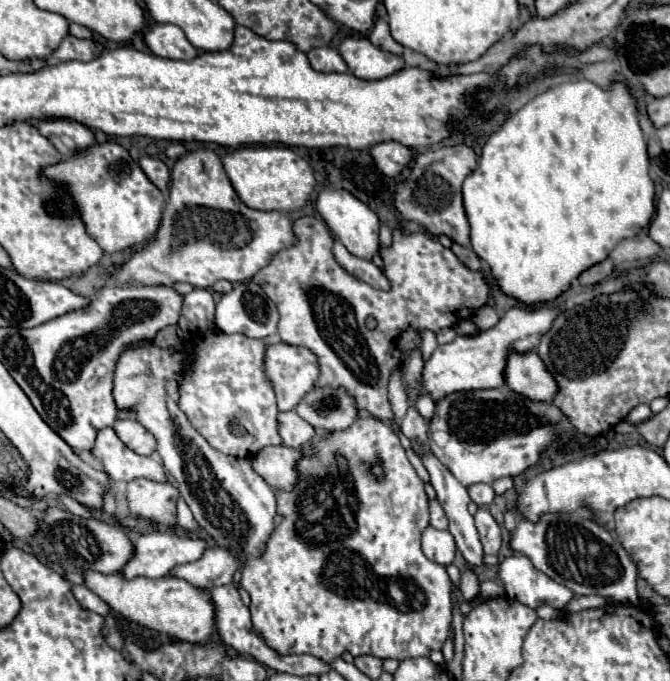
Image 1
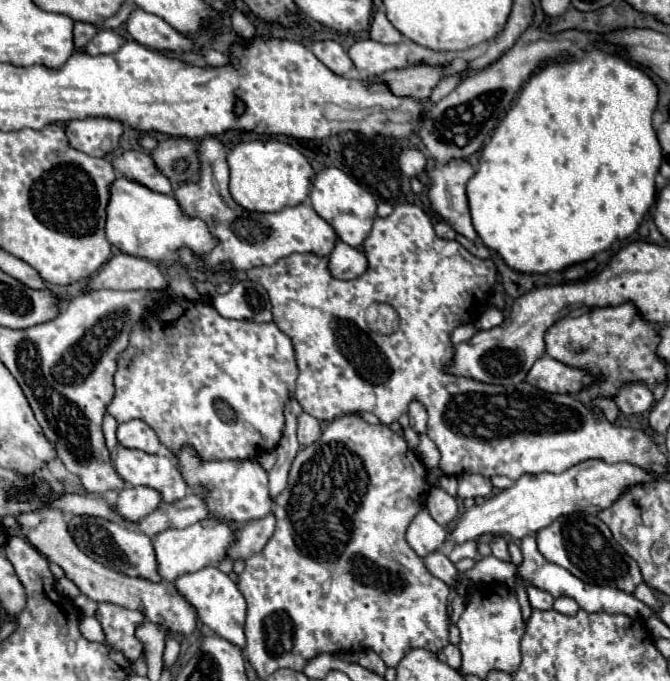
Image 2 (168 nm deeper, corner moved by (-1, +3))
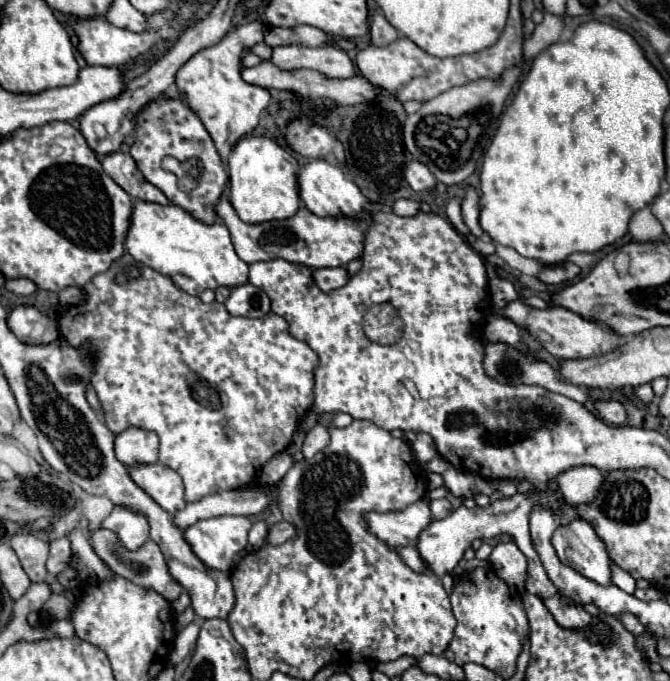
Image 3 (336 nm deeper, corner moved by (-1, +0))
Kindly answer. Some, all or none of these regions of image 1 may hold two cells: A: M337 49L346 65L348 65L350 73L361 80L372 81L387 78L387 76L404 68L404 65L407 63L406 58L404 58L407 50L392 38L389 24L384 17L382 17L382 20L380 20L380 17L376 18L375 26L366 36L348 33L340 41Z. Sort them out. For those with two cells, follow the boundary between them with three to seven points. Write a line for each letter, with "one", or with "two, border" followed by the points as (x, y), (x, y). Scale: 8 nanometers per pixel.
A: two, border (368, 35), (368, 38), (376, 46), (403, 57)

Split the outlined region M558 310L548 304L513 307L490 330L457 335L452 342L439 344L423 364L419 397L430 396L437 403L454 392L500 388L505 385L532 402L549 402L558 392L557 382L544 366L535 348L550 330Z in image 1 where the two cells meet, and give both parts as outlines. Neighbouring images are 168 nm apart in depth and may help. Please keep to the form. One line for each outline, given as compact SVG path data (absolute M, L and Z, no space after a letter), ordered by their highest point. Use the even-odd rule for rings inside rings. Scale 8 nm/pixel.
M548 304L513 307L490 330L473 335L457 335L452 342L439 344L423 364L419 397L430 396L437 403L454 392L500 388L505 385L505 366L510 352L525 353L539 347L542 336L550 330L558 310Z
M535 350L510 352L505 366L505 386L532 402L549 402L558 392L557 382Z

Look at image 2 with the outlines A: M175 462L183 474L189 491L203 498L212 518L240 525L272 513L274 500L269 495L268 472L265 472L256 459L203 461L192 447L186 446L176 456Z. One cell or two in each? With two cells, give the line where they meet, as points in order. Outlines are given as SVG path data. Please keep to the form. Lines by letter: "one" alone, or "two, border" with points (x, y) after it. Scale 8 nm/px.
A: one

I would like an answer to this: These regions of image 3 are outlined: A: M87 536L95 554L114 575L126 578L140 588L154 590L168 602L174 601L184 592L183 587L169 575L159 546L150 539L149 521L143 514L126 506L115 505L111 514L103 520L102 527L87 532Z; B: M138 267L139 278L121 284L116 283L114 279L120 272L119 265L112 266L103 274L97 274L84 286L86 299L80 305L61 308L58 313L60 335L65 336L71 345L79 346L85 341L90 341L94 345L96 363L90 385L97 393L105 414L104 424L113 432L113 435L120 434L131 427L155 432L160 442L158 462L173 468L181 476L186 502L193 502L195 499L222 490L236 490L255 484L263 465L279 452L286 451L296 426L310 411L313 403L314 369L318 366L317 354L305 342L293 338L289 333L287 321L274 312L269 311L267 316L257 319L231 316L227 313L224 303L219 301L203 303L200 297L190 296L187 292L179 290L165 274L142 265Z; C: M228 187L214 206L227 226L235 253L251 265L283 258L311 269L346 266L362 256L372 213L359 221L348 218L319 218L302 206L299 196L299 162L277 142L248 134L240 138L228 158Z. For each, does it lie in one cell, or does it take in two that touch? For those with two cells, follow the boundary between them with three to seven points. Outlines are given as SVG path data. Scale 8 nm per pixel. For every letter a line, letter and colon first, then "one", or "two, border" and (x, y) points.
A: two, border (102, 527), (111, 529), (128, 549), (134, 549), (149, 539)
B: one
C: two, border (227, 191), (228, 199), (234, 211), (248, 223), (284, 219), (293, 215), (301, 205)

